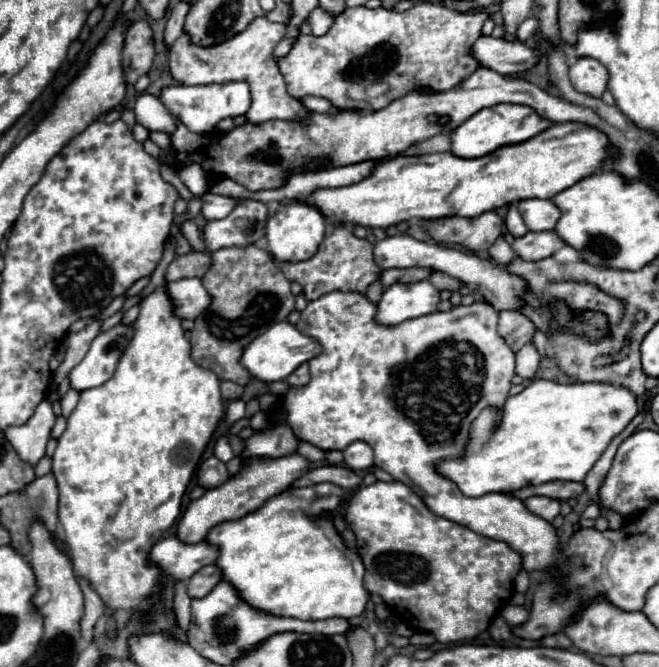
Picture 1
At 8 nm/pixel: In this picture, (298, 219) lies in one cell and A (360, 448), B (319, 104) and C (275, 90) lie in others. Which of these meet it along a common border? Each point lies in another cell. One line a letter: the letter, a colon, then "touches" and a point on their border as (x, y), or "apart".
A: apart
B: apart
C: apart

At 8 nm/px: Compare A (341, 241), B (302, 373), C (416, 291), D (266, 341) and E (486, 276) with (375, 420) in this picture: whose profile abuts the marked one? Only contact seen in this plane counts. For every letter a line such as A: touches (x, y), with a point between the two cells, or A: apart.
A: touches (337, 290)
B: touches (309, 379)
C: touches (400, 322)
D: touches (303, 332)
E: touches (492, 306)

